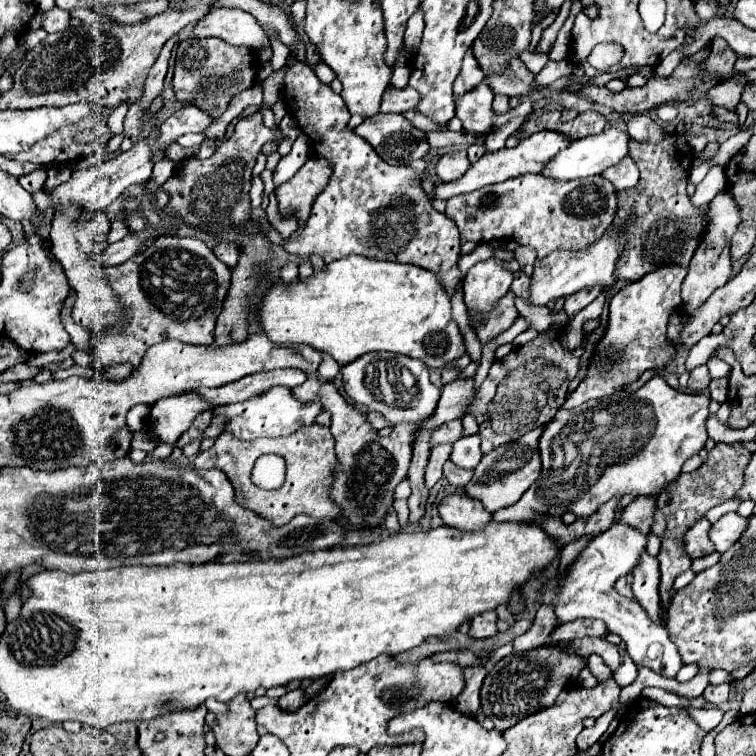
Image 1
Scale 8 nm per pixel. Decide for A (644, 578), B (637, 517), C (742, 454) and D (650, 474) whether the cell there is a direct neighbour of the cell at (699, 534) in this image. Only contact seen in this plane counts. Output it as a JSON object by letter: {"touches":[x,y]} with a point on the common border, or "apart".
{"A":"apart","B":"apart","C":{"touches":[683,536]},"D":"apart"}

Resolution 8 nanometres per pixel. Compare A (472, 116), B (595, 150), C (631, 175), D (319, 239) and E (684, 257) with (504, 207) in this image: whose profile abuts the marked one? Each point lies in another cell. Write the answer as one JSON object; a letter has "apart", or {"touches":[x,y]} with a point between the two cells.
{"A":"apart","B":{"touches":[570,179]},"C":{"touches":[609,181]},"D":{"touches":[455,225]},"E":{"touches":[615,211]}}

